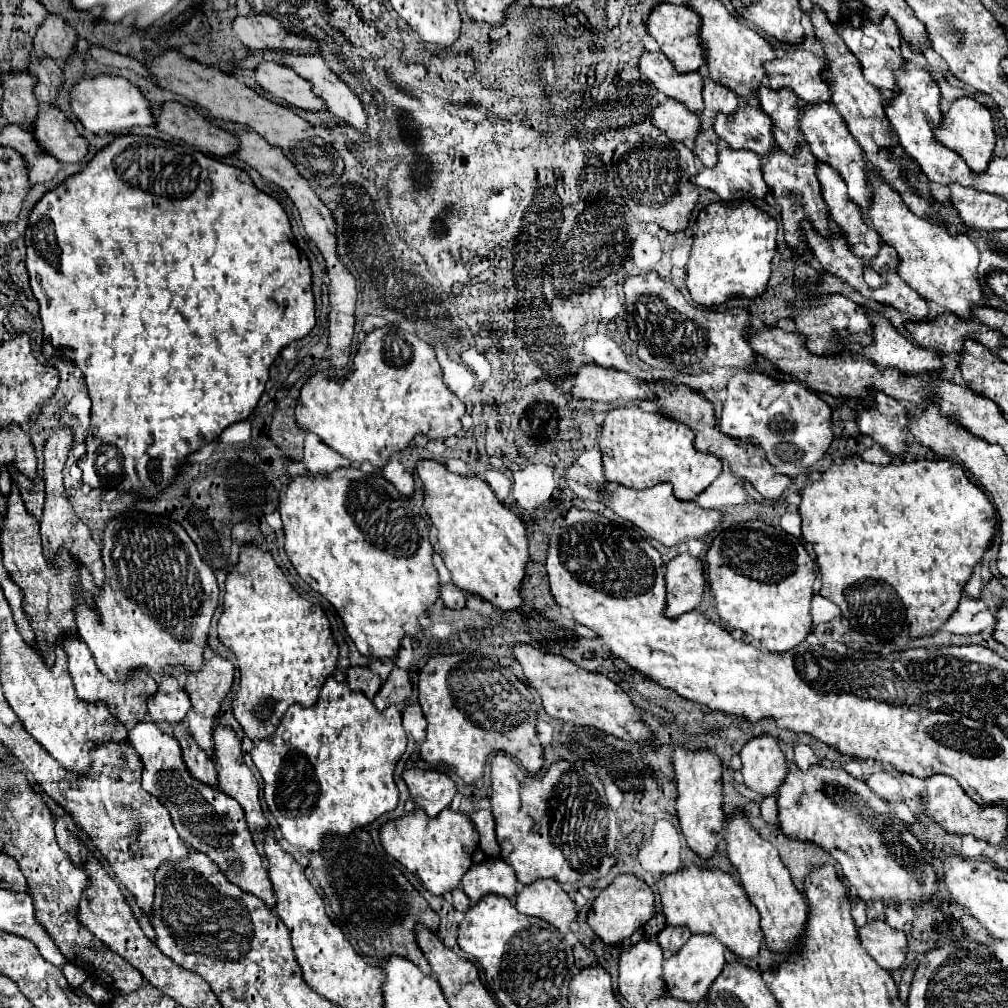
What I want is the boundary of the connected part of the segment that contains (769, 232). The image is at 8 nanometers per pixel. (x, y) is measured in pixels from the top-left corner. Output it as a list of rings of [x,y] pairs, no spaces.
[[[751,201],[711,203],[697,215],[693,249],[687,263],[687,291],[693,301],[711,307],[731,297],[757,297],[765,291],[771,261],[777,251],[777,221],[757,209]]]

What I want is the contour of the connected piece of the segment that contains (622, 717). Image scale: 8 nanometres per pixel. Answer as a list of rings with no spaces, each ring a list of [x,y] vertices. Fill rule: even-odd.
[[[525,643],[513,645],[513,657],[521,663],[523,675],[527,677],[529,685],[541,695],[547,715],[573,723],[573,725],[589,725],[589,727],[597,725],[597,729],[605,731],[607,735],[615,735],[625,741],[657,745],[651,731],[641,721],[637,707],[631,703],[627,693],[611,679],[607,679],[599,673],[585,671],[585,669],[577,667],[573,661],[565,659],[563,655],[545,653],[541,649],[537,649],[533,645],[525,645]]]

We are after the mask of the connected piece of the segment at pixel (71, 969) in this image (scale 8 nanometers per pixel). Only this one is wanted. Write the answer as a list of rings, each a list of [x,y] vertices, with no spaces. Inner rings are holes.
[[[69,961],[63,965],[61,973],[65,975],[65,979],[67,979],[67,983],[71,987],[81,987],[85,983],[85,979],[87,979],[87,973],[81,967],[77,967],[75,963],[69,963]]]

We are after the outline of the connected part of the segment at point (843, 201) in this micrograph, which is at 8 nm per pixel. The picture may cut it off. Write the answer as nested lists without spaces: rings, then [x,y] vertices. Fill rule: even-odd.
[[[819,163],[817,179],[821,183],[821,195],[827,203],[827,211],[845,233],[853,253],[865,261],[873,259],[879,251],[879,233],[863,219],[857,203],[853,203],[845,193],[845,181],[841,181],[841,175],[835,169],[829,169],[825,163]]]

